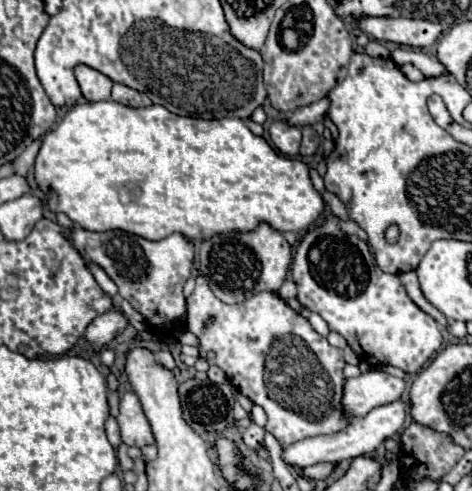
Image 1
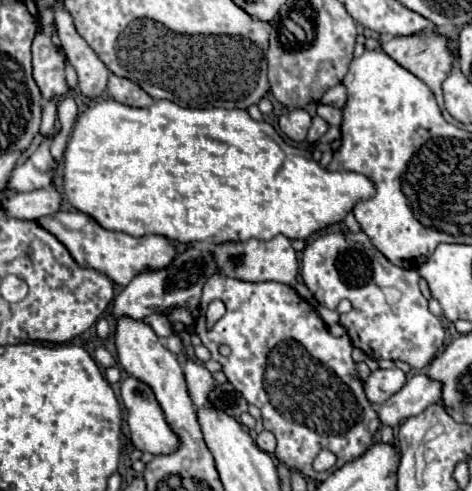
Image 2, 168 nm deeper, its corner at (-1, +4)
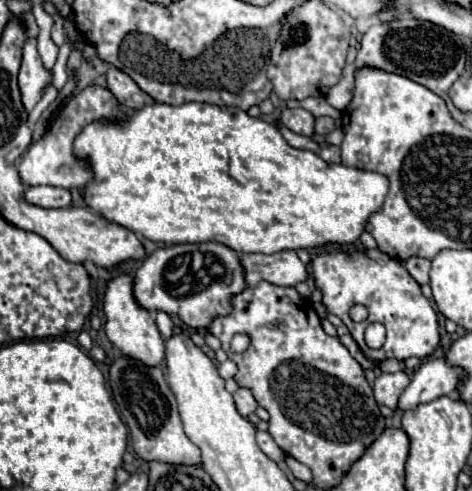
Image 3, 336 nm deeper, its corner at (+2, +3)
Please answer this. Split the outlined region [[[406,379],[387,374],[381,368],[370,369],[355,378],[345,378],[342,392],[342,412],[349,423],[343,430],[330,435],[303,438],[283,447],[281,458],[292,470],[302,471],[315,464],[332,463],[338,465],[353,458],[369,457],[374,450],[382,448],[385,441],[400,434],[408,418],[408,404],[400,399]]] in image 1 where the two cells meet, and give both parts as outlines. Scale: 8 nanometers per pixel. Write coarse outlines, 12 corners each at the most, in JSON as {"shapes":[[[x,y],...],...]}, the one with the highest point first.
{"shapes":[[[370,369],[345,378],[348,420],[399,400],[406,379]],[[401,399],[351,419],[335,434],[283,447],[292,470],[372,456],[400,434]]]}

